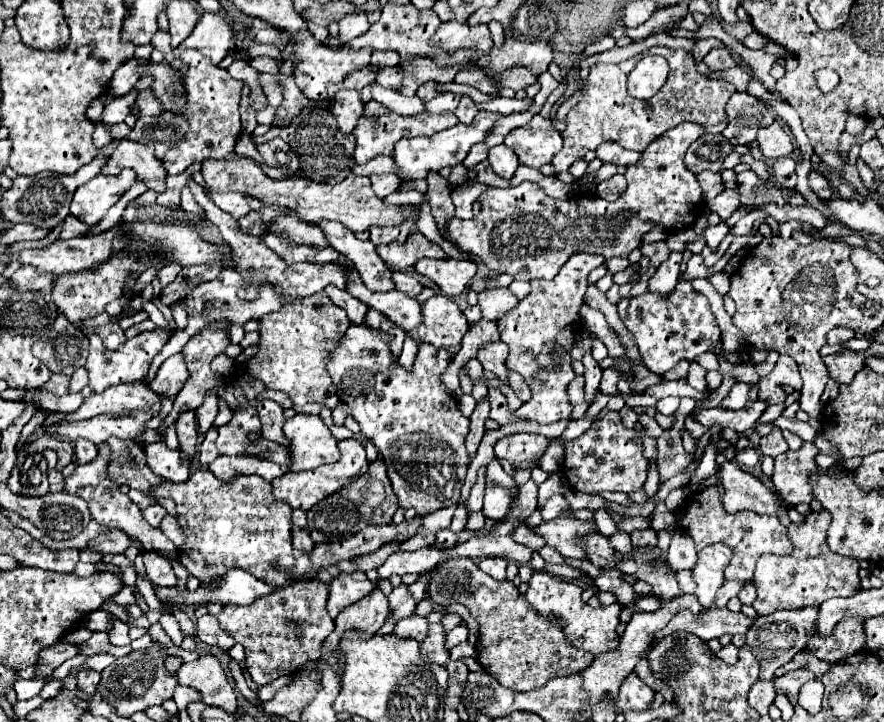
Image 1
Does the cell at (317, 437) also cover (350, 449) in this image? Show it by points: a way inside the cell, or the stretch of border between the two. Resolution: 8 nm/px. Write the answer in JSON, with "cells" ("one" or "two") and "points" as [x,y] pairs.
{"cells":"two","points":[[290,470],[314,470],[319,466],[338,462],[340,458],[338,442]]}

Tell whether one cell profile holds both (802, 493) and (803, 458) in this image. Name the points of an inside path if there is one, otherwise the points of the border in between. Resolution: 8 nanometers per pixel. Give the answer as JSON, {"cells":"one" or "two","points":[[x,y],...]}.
{"cells":"one","points":[[803,476]]}

